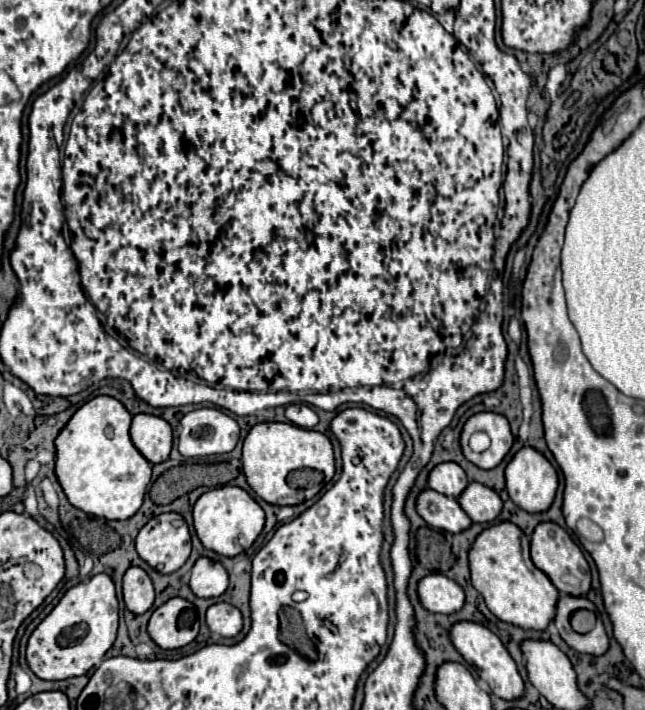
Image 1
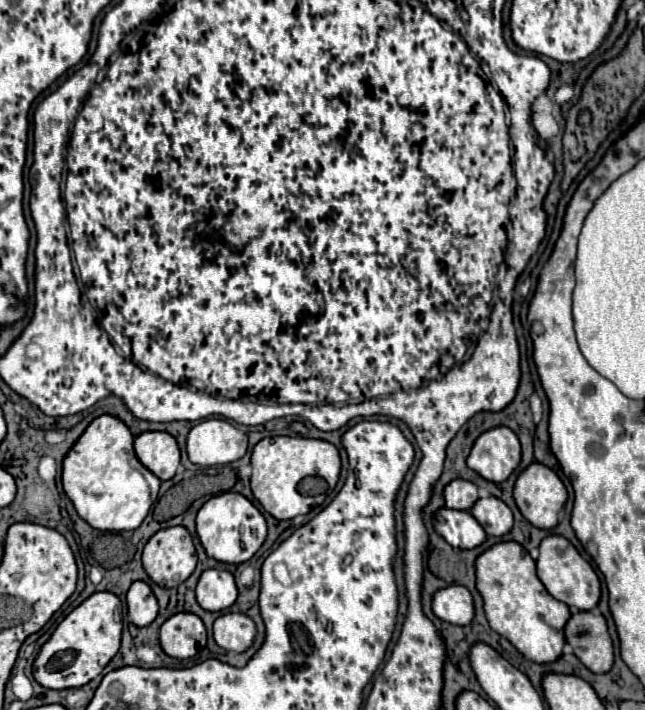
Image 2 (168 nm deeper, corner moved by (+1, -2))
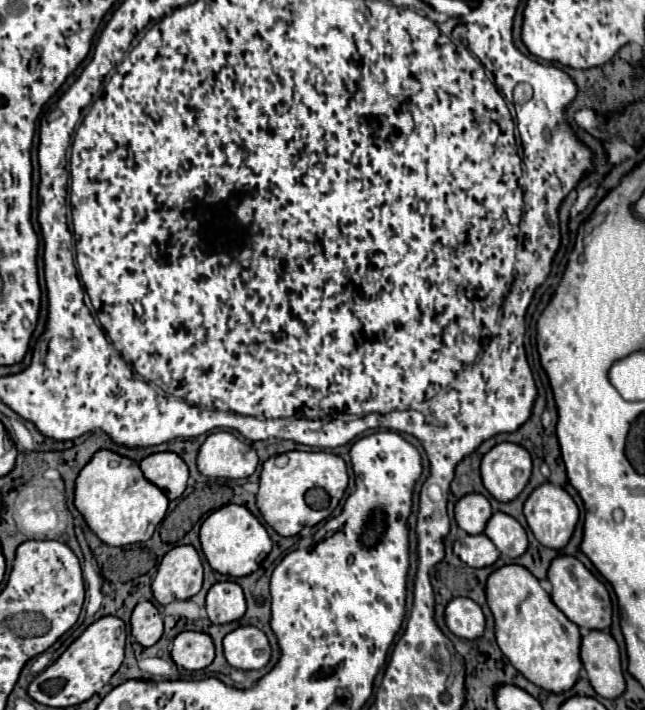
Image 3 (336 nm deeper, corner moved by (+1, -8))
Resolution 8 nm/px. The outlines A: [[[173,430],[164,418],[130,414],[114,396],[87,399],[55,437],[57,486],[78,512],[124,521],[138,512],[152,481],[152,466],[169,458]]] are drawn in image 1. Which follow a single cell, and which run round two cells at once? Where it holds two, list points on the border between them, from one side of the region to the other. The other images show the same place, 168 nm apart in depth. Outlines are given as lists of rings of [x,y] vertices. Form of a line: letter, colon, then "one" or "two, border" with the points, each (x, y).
A: two, border (133, 415), (128, 430), (131, 442), (153, 464)

